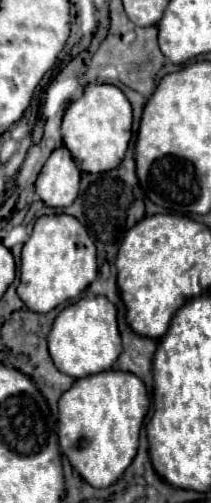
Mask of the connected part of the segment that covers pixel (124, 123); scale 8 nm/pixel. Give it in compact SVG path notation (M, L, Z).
M87 83L83 95L65 111L61 125L63 145L71 151L79 169L89 173L103 173L115 169L123 161L131 139L131 123L131 105L119 87L107 83Z

